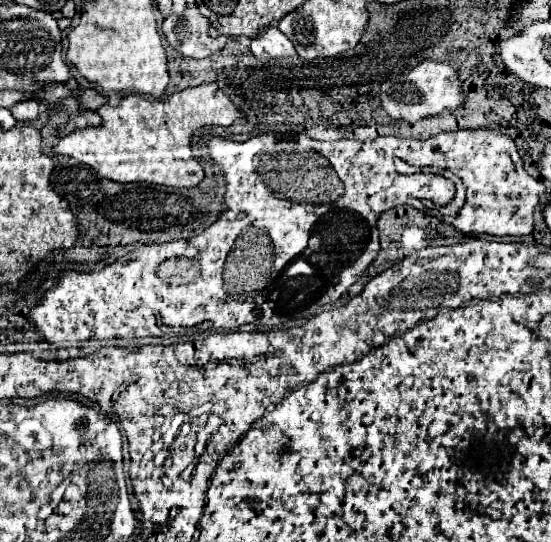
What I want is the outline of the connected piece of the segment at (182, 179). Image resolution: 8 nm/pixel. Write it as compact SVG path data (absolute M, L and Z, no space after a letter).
M202 83L198 87L186 87L184 91L176 91L166 99L148 101L140 95L126 95L120 99L116 107L102 105L96 111L102 117L102 125L98 127L84 127L76 129L58 139L54 145L54 153L68 155L88 167L92 167L100 177L108 177L118 183L154 183L154 185L168 185L168 187L194 187L204 179L204 171L200 163L194 163L194 155L190 151L192 131L204 125L232 125L242 113L234 107L234 103L218 89L216 83Z

